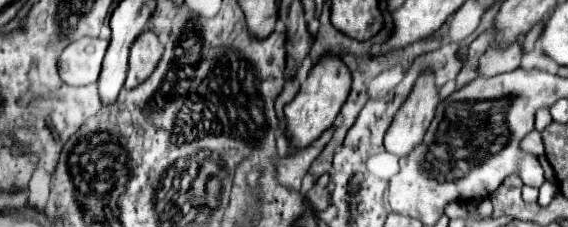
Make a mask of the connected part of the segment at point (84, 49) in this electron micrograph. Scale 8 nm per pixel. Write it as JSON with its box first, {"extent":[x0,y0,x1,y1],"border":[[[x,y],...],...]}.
{"extent":[58,37,108,85],"border":[[[82,37],[72,41],[58,59],[58,73],[66,85],[90,85],[98,81],[108,41],[98,37]]]}

